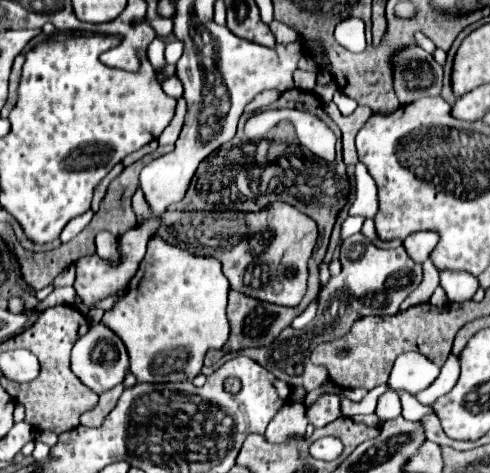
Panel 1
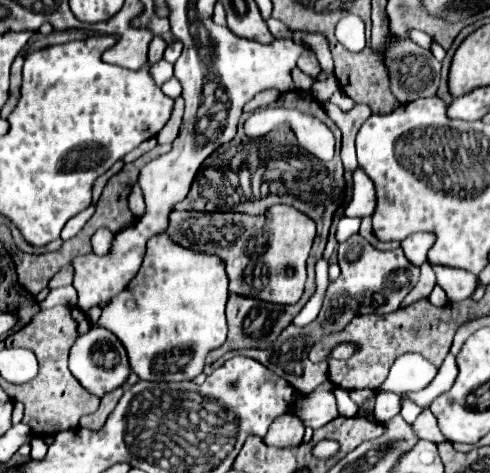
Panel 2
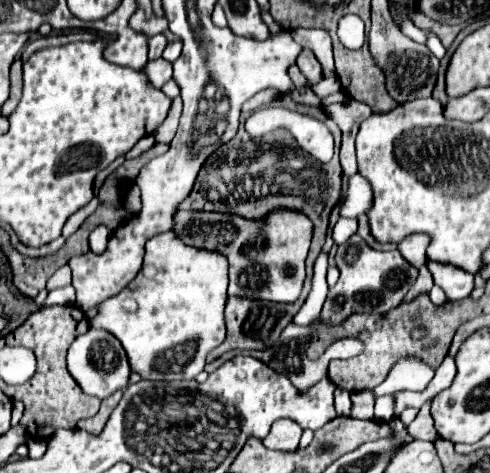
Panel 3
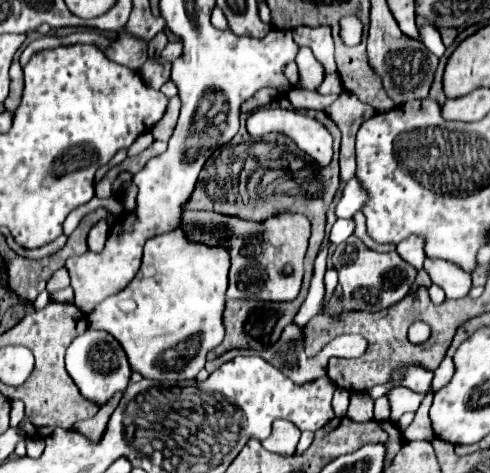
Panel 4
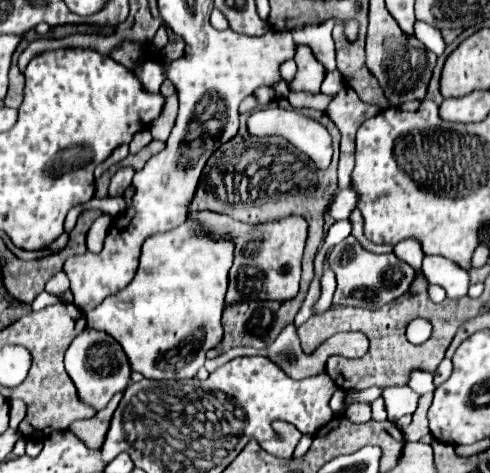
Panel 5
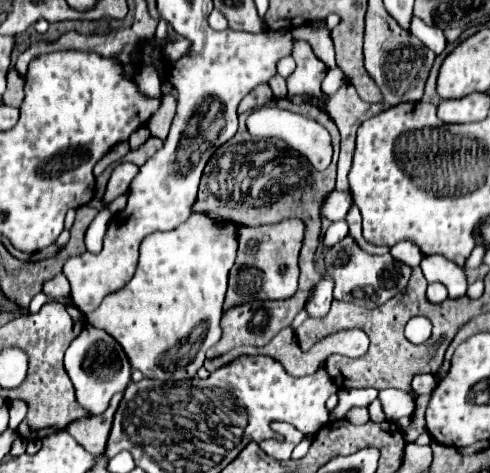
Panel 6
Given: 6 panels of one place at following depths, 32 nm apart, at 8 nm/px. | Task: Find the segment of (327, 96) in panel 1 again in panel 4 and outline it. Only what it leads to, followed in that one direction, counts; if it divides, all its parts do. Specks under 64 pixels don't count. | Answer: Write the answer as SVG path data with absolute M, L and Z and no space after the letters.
M332 72L324 78L324 82L320 84L318 88L320 94L340 94L342 92L342 80L340 80L340 74L338 72Z

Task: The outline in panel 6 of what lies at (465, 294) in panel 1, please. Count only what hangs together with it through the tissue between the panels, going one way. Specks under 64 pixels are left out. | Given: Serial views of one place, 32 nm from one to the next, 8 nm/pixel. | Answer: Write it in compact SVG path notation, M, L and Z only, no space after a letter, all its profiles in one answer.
M424 256L420 268L428 282L442 282L448 288L448 298L460 298L466 294L466 274L444 256Z

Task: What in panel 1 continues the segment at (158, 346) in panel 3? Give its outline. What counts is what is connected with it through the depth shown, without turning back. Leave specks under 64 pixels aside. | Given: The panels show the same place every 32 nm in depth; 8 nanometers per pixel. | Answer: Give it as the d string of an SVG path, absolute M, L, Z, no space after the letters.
M152 236L144 256L144 266L140 264L136 276L128 284L126 294L122 294L116 304L104 312L102 324L124 342L130 356L130 372L138 378L138 382L194 380L204 366L206 352L210 348L223 348L228 339L230 328L226 316L226 298L228 280L216 258L192 256L190 252L168 244L160 236Z

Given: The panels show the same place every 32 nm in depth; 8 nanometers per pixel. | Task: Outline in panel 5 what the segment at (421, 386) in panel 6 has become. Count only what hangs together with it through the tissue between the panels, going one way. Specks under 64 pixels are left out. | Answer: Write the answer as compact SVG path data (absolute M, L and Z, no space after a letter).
M412 372L408 386L418 394L422 394L422 392L426 392L430 388L434 390L434 376L428 374L428 372Z

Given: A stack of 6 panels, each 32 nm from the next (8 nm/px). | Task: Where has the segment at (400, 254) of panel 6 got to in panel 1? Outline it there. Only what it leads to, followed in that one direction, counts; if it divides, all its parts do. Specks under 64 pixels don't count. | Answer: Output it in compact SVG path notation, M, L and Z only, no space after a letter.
M414 232L402 244L404 244L408 256L412 256L412 260L422 264L428 260L428 254L436 246L436 242L438 242L436 232Z

